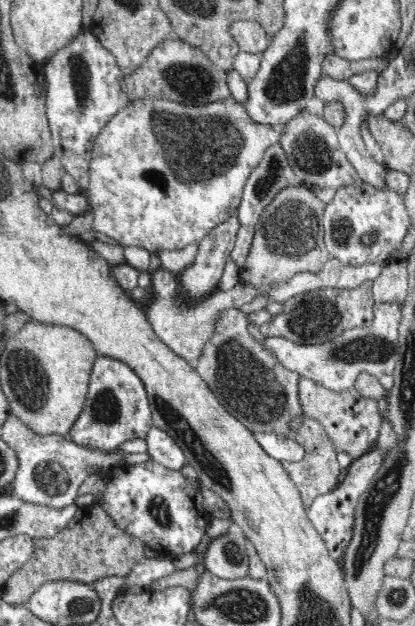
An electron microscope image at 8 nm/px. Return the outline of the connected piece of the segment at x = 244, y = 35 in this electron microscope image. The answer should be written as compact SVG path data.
M237 20L231 22L229 33L241 51L262 56L269 46L267 44L267 32L257 21Z

